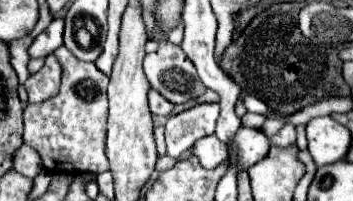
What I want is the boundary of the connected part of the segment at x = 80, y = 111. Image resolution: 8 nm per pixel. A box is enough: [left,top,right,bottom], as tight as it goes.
[25,46,109,174]

